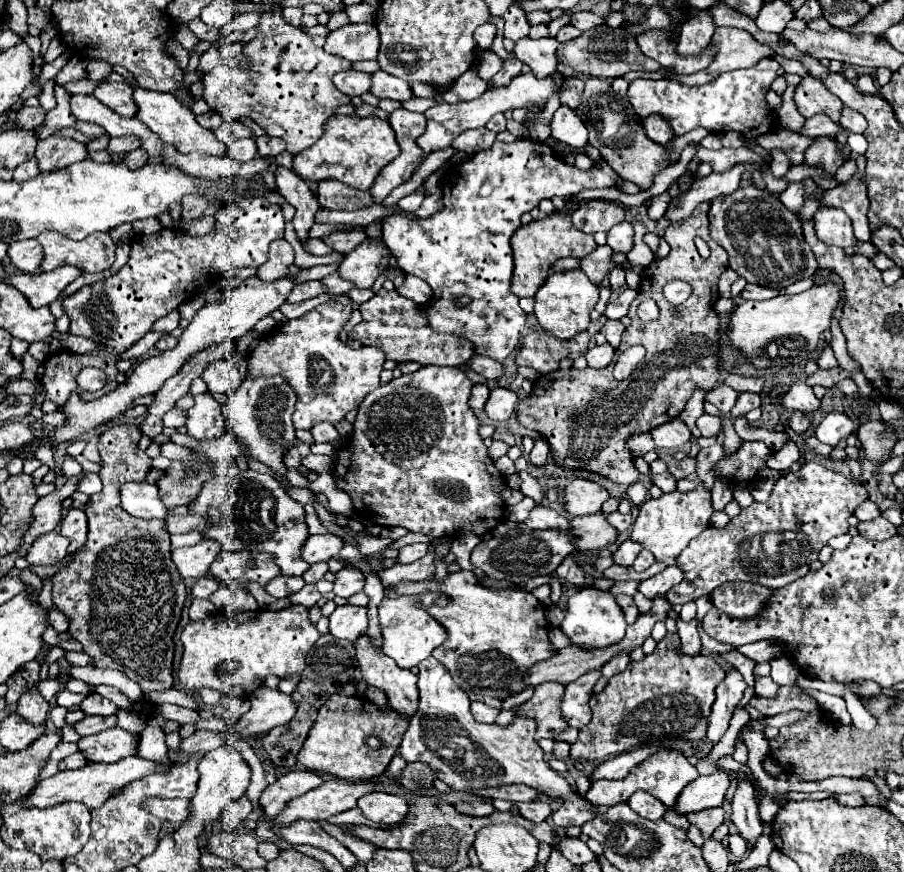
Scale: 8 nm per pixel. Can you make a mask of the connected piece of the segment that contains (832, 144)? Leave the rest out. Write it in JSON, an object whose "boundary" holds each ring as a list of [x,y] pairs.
{"boundary":[[[818,136],[804,152],[804,166],[816,168],[826,178],[836,178],[836,172],[844,166],[848,158],[840,150],[838,142],[828,136]]]}

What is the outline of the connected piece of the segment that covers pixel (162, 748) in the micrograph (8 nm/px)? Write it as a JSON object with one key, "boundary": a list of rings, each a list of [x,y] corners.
{"boundary":[[[146,726],[140,732],[140,742],[138,742],[138,756],[150,758],[154,762],[164,762],[166,760],[166,742],[164,742],[164,732],[162,728],[152,728]]]}

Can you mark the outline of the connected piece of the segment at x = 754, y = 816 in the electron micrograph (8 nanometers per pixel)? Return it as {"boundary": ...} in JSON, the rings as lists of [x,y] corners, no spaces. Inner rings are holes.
{"boundary":[[[740,780],[738,790],[732,800],[732,822],[738,828],[740,836],[754,846],[756,838],[762,836],[762,822],[758,814],[758,804],[754,798],[754,786],[750,780]]]}

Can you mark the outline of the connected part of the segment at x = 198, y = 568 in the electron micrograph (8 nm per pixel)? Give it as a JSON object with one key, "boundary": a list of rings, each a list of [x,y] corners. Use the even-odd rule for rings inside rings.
{"boundary":[[[202,538],[194,546],[172,550],[172,560],[180,572],[180,576],[186,578],[198,578],[204,576],[212,564],[212,560],[220,554],[220,544],[210,538]]]}

